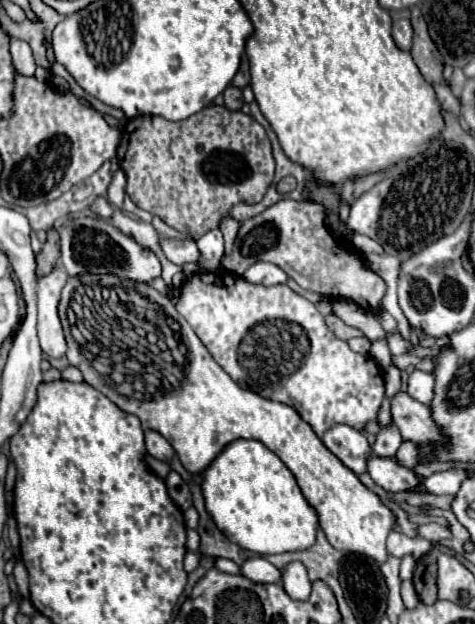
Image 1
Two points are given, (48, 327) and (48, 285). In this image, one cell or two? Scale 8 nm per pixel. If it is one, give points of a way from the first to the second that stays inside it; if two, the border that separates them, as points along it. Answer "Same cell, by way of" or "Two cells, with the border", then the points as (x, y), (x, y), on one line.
Same cell, by way of (49, 306)

